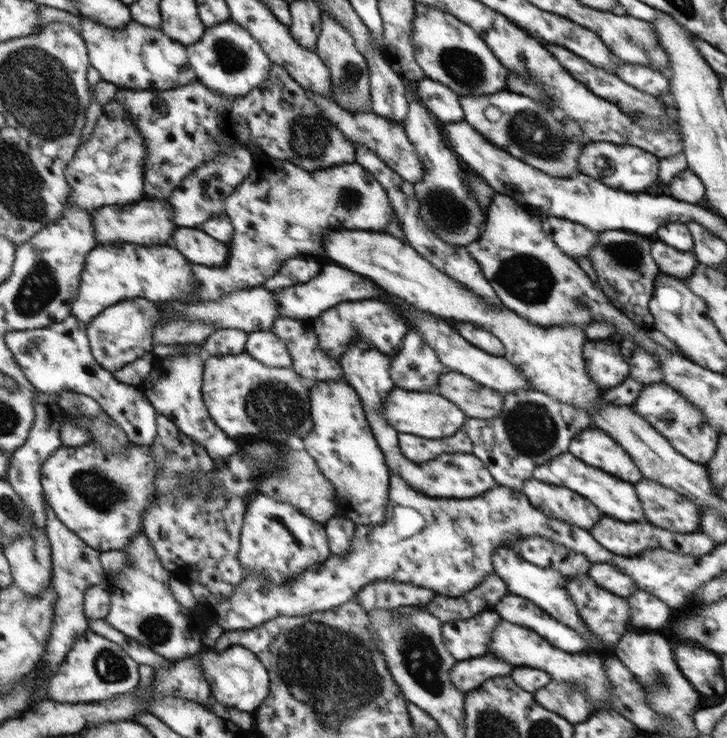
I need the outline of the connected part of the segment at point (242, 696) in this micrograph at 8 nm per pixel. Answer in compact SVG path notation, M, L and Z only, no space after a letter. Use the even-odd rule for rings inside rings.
M243 646L228 647L218 652L210 648L203 656L203 667L206 678L212 685L213 694L220 704L230 706L236 710L253 713L264 702L270 692L269 674L258 657Z

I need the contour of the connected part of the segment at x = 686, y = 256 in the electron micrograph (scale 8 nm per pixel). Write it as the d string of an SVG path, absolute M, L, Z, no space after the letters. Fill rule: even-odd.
M662 241L653 242L651 255L655 257L656 264L664 274L686 280L693 275L695 268L700 263L694 254L682 252L680 249L672 248L672 245Z

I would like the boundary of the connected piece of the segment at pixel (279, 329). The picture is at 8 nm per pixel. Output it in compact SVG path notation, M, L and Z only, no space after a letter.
M280 317L276 320L275 324L271 327L272 333L276 334L280 340L284 341L284 344L291 350L291 359L294 361L291 364L291 369L300 374L300 377L310 382L316 380L316 382L326 380L345 380L344 370L338 358L332 358L328 356L318 345L318 337L313 332L312 320L298 320L290 319L287 317Z

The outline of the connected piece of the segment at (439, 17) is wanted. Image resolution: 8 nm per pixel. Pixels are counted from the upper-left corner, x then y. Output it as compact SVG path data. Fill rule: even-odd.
M421 2L415 3L415 17L416 56L420 56L420 68L428 72L428 78L447 85L459 96L480 96L507 90L507 76L510 70L496 58L486 41L481 39L473 28L465 25L458 17L452 16L452 13Z

